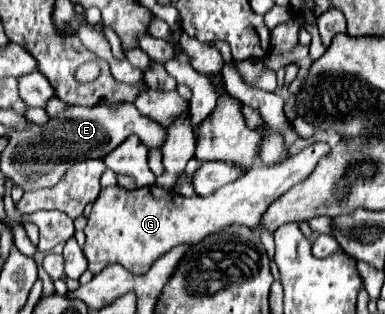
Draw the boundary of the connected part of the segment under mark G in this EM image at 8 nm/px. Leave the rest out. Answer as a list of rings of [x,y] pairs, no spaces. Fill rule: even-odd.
[[[314,141],[298,155],[286,157],[282,163],[270,167],[260,163],[254,165],[246,175],[206,197],[182,197],[172,189],[168,191],[158,185],[140,187],[134,191],[122,187],[106,187],[94,201],[94,207],[88,215],[88,225],[84,229],[84,255],[88,259],[88,269],[92,273],[100,273],[104,267],[120,263],[132,273],[146,273],[150,265],[166,255],[172,247],[182,243],[198,243],[216,231],[224,231],[224,227],[230,227],[232,223],[260,229],[262,243],[272,257],[274,239],[272,233],[260,227],[262,213],[290,187],[308,179],[308,175],[316,169],[316,163],[326,155],[330,155],[330,145],[324,141]]]

